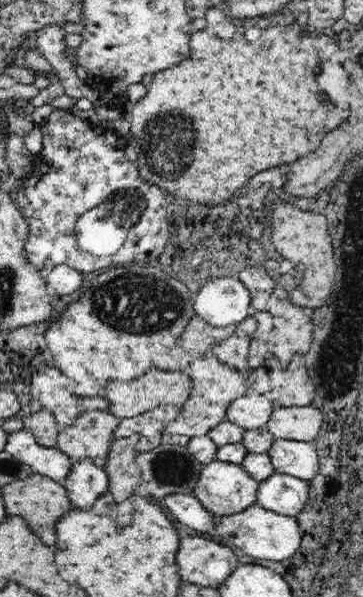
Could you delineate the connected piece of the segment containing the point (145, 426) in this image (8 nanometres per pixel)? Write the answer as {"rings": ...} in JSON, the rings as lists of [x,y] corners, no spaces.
{"rings":[[[158,406],[136,417],[122,418],[118,427],[114,429],[112,437],[126,438],[138,434],[146,437],[156,448],[161,444],[165,425],[175,421],[178,413],[179,407]]]}

